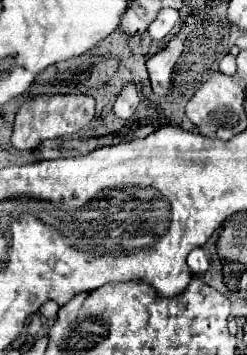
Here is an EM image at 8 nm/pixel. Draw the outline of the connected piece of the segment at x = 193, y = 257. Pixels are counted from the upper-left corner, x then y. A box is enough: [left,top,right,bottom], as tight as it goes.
[187,248,207,274]

